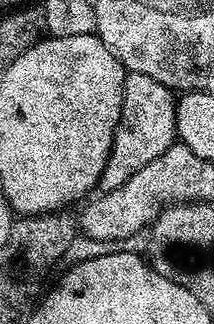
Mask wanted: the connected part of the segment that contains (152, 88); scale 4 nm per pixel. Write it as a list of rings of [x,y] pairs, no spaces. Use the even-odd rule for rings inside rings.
[[[127,72],[122,92],[120,123],[112,139],[108,163],[98,180],[99,190],[107,191],[128,183],[136,171],[141,171],[145,165],[152,163],[152,159],[164,155],[164,151],[176,143],[177,106],[175,90],[164,87],[164,83],[156,83],[156,79],[149,75]]]

